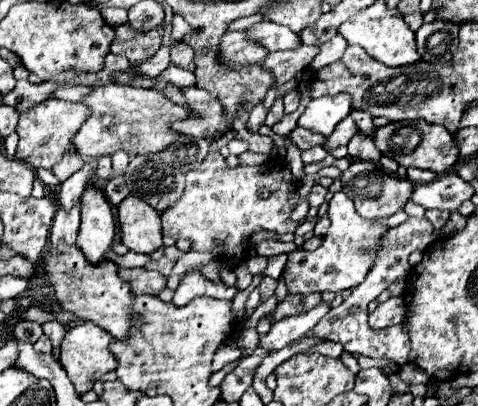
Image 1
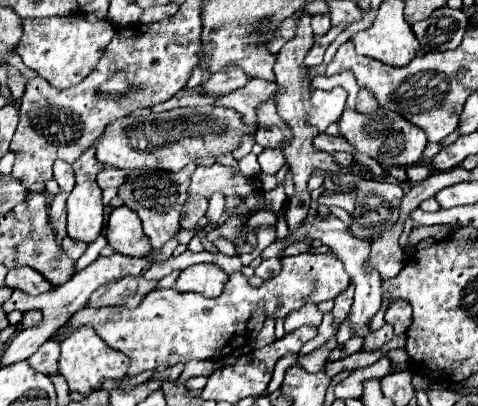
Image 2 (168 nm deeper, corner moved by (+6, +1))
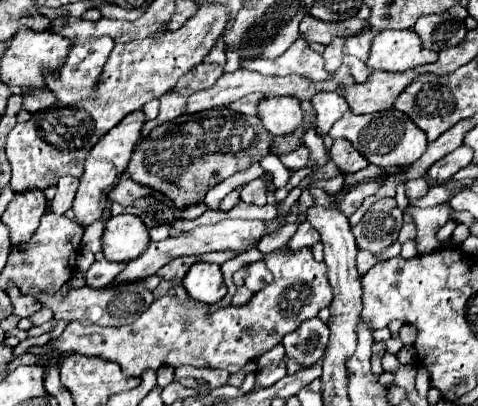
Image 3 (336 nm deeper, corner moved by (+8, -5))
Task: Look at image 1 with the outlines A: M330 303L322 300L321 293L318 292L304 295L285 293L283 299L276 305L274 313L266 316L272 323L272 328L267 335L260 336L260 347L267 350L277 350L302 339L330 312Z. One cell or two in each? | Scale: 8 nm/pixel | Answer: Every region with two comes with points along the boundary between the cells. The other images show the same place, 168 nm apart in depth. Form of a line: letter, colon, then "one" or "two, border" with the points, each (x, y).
A: two, border (321, 300), (305, 312), (298, 315), (284, 316), (272, 324)

